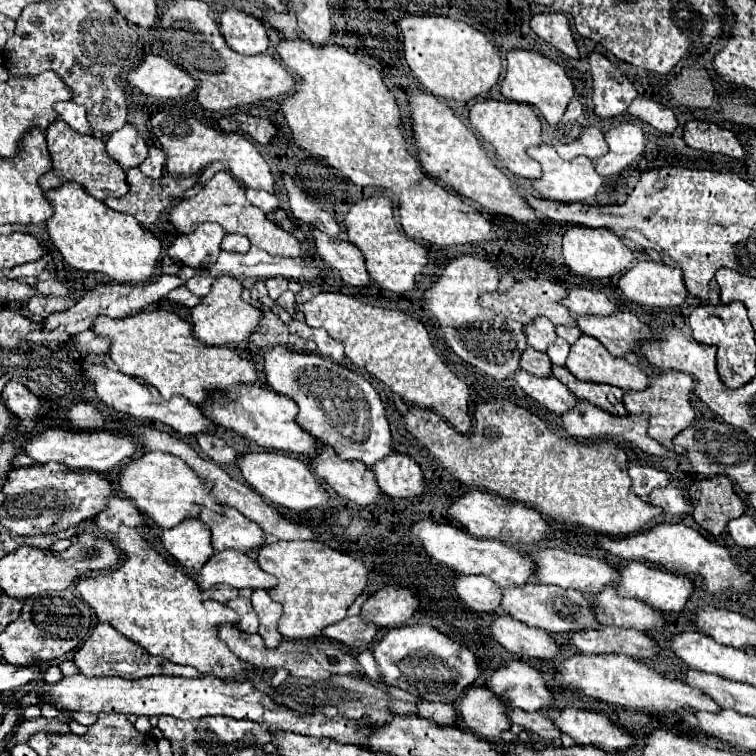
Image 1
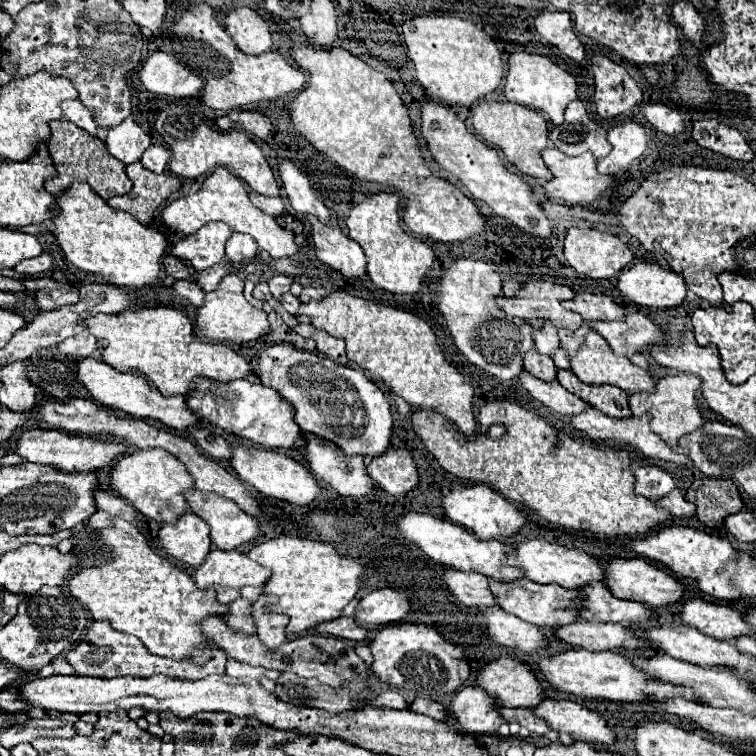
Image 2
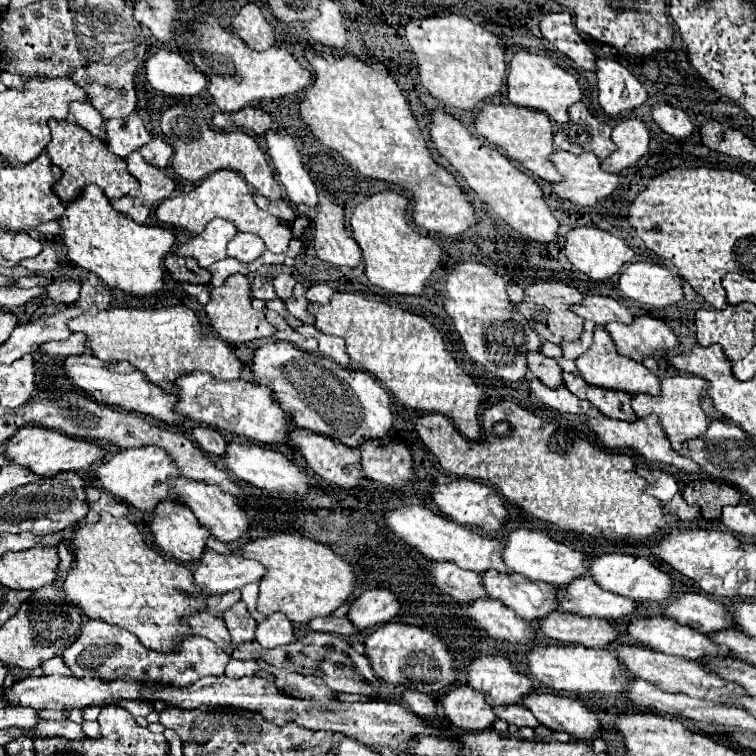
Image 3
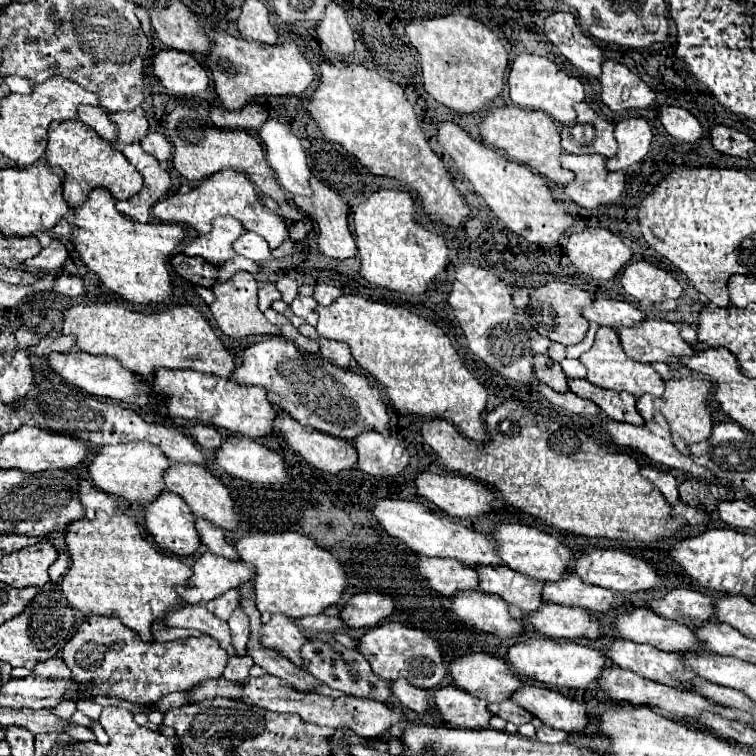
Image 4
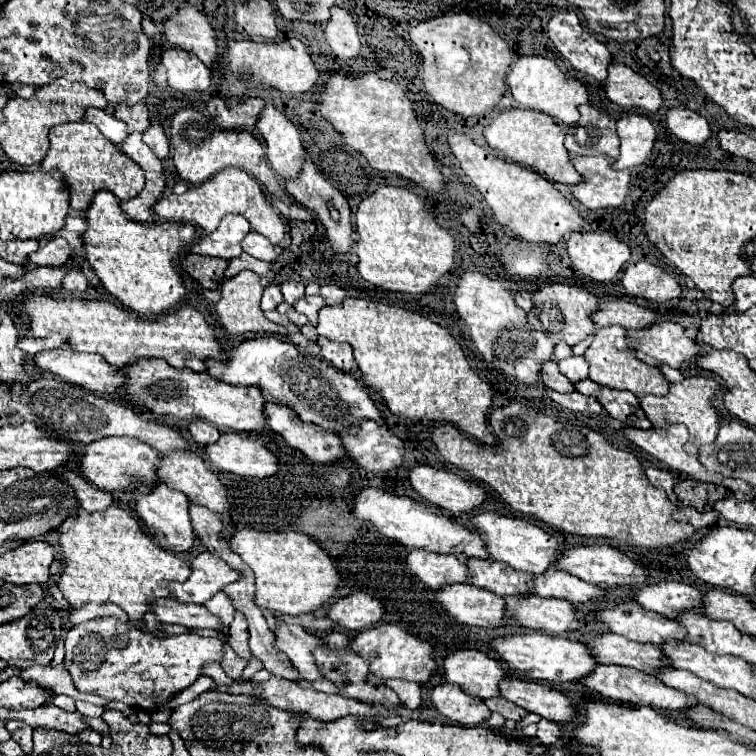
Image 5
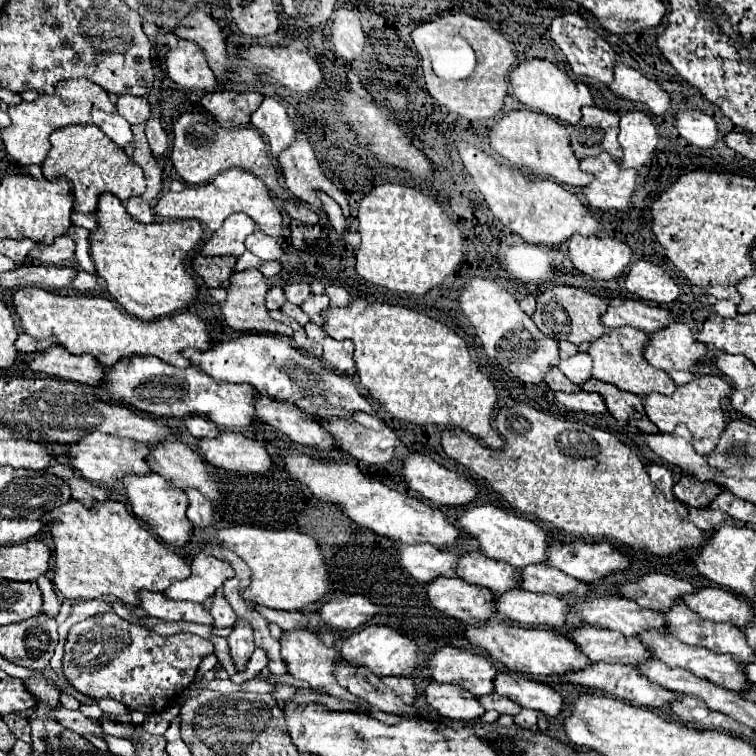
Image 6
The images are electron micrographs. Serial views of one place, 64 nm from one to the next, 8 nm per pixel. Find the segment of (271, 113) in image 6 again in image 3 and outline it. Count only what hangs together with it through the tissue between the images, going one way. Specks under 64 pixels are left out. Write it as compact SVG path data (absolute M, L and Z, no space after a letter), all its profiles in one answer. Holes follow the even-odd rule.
M268 130L264 136L268 142L268 154L278 172L278 180L286 188L288 200L294 206L304 204L304 206L316 208L318 192L314 188L314 182L310 180L310 174L302 166L302 158L294 138L274 130Z

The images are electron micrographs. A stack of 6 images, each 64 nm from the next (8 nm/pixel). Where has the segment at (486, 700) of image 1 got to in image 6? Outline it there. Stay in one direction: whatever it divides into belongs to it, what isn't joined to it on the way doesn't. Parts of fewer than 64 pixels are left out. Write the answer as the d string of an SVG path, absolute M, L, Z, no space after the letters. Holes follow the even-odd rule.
M430 682L426 688L426 702L444 718L470 722L480 718L486 710L480 706L478 698L468 694L468 690L454 684Z

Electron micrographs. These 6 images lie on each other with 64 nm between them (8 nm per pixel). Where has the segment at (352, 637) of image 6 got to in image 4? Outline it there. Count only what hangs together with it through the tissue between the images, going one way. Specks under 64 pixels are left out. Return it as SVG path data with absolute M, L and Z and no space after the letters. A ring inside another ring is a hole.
M388 622L382 626L370 628L360 638L358 650L370 662L374 674L388 682L404 678L404 680L412 682L414 686L430 690L430 688L438 688L444 682L444 678L448 676L448 668L444 664L444 654L442 654L440 644L434 638L426 636L424 632L402 626L400 622Z

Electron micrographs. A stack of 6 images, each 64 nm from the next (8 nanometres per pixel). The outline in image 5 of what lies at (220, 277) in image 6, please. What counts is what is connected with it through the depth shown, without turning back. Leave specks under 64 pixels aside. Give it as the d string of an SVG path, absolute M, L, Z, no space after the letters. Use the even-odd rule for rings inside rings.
M188 254L188 256L180 258L180 266L188 276L198 280L204 288L216 290L224 280L224 270L228 266L228 260L200 256L200 254Z

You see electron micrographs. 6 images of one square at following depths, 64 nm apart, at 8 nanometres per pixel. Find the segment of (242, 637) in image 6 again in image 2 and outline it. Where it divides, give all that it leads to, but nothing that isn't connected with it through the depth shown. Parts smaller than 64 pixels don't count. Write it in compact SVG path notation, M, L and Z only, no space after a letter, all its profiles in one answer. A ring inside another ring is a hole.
M244 598L230 602L230 614L224 616L224 620L232 630L240 630L240 632L248 632L248 634L256 632L256 624L252 618L252 604Z

